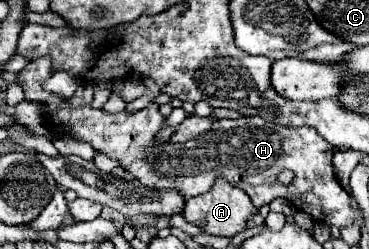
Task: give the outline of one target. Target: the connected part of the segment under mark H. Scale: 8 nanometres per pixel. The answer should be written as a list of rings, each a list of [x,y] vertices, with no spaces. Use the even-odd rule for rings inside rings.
[[[51,56],[29,60],[29,64],[17,74],[25,100],[45,106],[49,130],[55,136],[71,136],[91,144],[97,152],[117,160],[121,168],[129,170],[147,188],[179,188],[183,196],[191,198],[207,192],[213,180],[223,176],[237,188],[245,190],[255,208],[261,208],[275,198],[285,198],[297,210],[303,210],[329,226],[343,228],[353,222],[349,194],[343,190],[333,172],[331,144],[327,144],[315,128],[283,128],[267,124],[267,120],[259,116],[241,116],[235,120],[219,120],[213,130],[193,138],[193,142],[157,142],[155,136],[165,126],[165,116],[159,112],[155,102],[149,104],[147,110],[121,110],[117,114],[97,110],[91,104],[75,108],[69,98],[51,94],[43,88],[43,82],[47,82],[51,74]],[[283,168],[295,172],[295,180],[289,186],[281,186],[277,182],[277,172]]]

